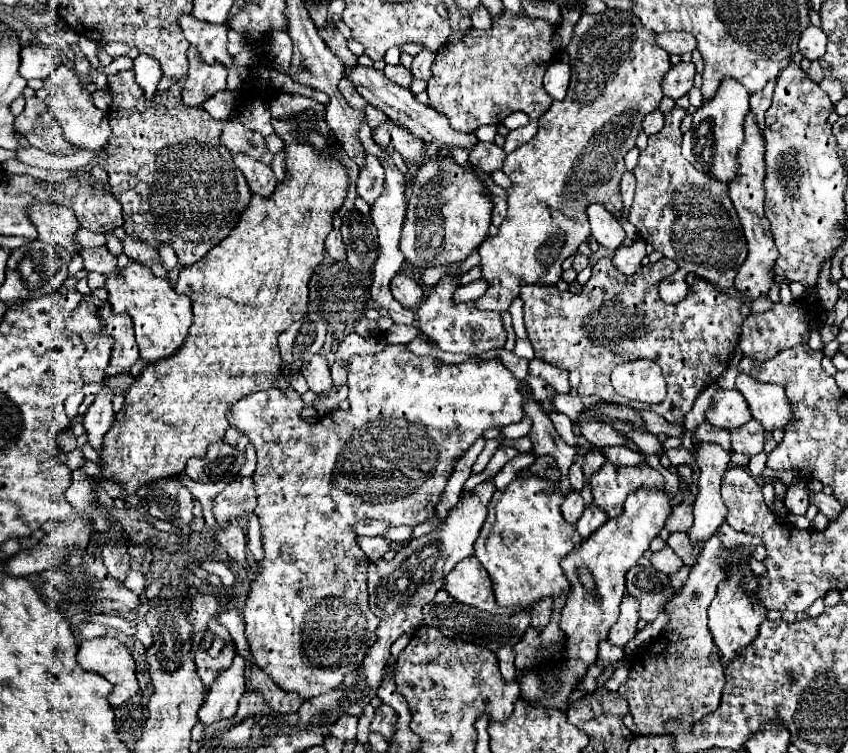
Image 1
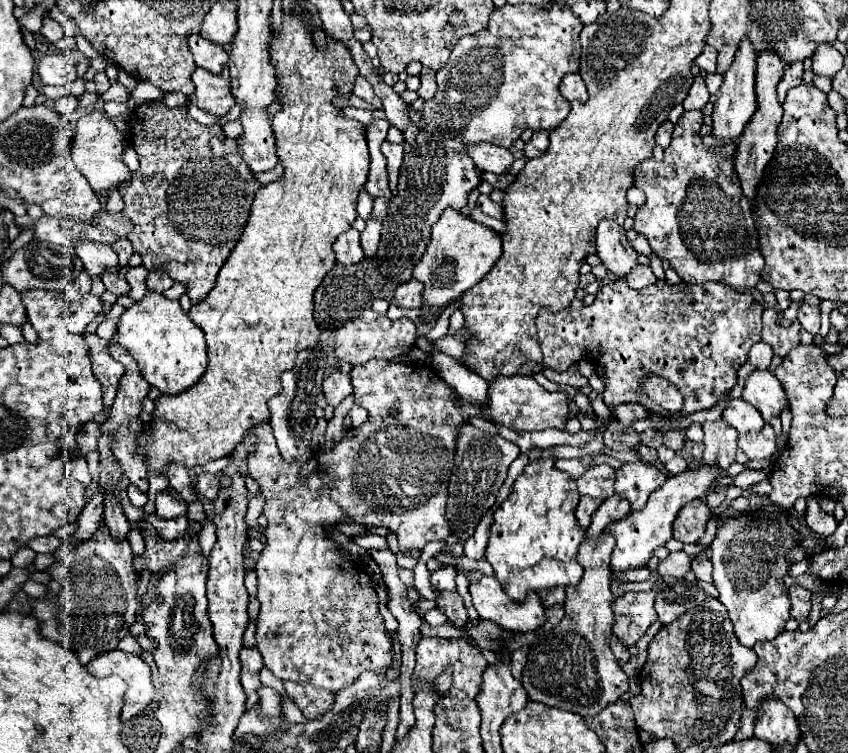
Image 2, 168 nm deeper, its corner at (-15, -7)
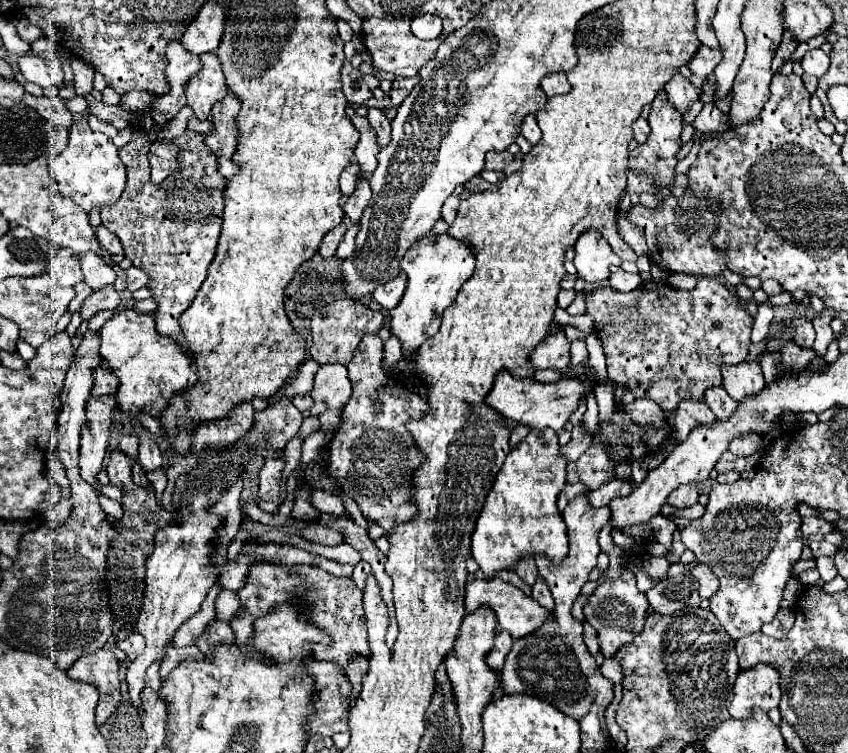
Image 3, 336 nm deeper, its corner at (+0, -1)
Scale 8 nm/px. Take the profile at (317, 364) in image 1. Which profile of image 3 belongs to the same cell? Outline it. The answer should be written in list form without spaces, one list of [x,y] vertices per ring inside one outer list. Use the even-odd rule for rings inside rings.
[[[325,364],[313,378],[311,396],[315,400],[311,414],[317,416],[327,408],[341,408],[351,394],[351,382],[347,368],[341,364]]]

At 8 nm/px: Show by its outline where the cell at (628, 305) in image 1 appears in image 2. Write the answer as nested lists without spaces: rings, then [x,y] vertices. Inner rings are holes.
[[[620,278],[616,282],[600,286],[596,300],[590,306],[584,306],[580,310],[566,308],[560,314],[540,312],[540,316],[536,318],[536,326],[546,368],[570,368],[570,364],[584,358],[582,350],[586,348],[586,358],[606,370],[604,404],[616,406],[626,402],[638,402],[648,412],[652,412],[652,398],[648,398],[640,390],[640,380],[656,374],[670,384],[676,384],[676,388],[680,390],[684,398],[682,410],[676,414],[664,412],[666,418],[680,418],[716,406],[736,386],[738,368],[748,360],[748,350],[762,340],[762,308],[764,306],[752,294],[716,282],[700,286],[682,282],[678,286],[670,286],[662,280],[648,288],[632,290],[628,288],[626,280]]]

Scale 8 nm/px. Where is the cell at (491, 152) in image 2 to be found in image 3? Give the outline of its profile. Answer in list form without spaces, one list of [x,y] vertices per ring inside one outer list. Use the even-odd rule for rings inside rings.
[[[503,150],[503,152],[489,152],[485,156],[485,168],[487,170],[505,170],[505,166],[513,160],[513,156]]]

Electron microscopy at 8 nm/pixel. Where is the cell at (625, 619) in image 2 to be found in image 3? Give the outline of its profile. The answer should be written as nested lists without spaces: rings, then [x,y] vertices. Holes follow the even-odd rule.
[[[624,572],[618,579],[605,582],[593,590],[583,612],[585,620],[599,632],[599,646],[603,656],[615,654],[623,644],[631,642],[635,634],[643,630],[645,610],[647,610],[647,598],[637,590],[636,577],[632,572]]]

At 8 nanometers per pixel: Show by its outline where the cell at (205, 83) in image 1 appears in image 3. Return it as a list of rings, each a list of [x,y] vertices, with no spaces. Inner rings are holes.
[[[201,54],[203,68],[185,84],[187,104],[193,108],[199,120],[207,120],[211,114],[211,106],[225,98],[225,76],[221,70],[221,62],[215,54]]]

